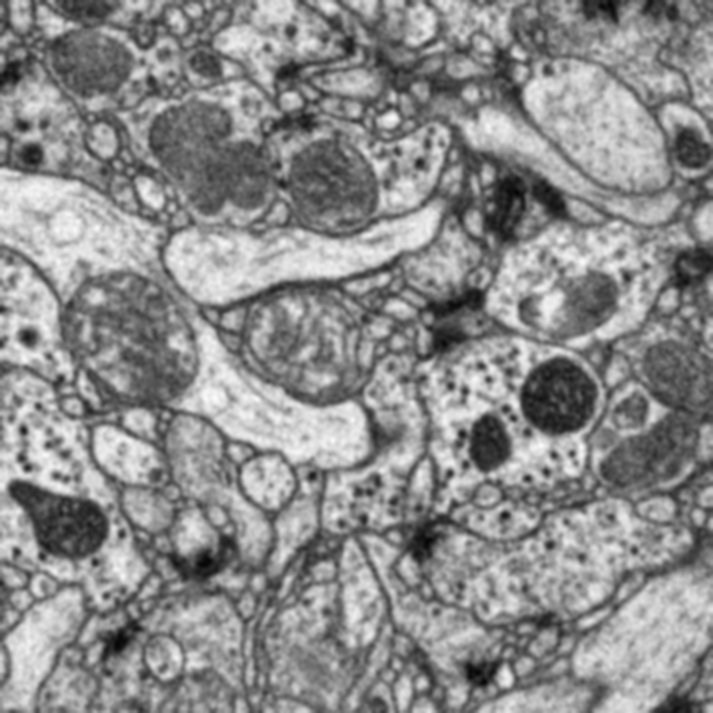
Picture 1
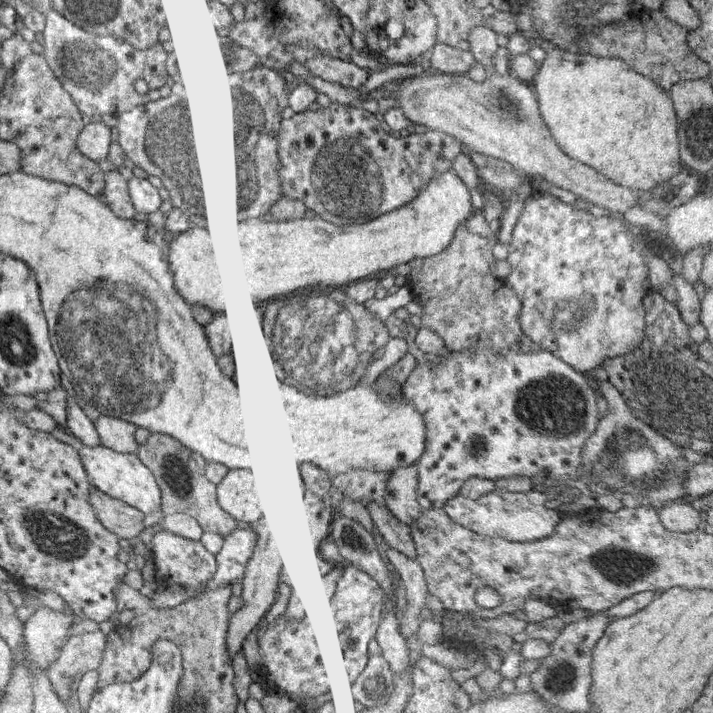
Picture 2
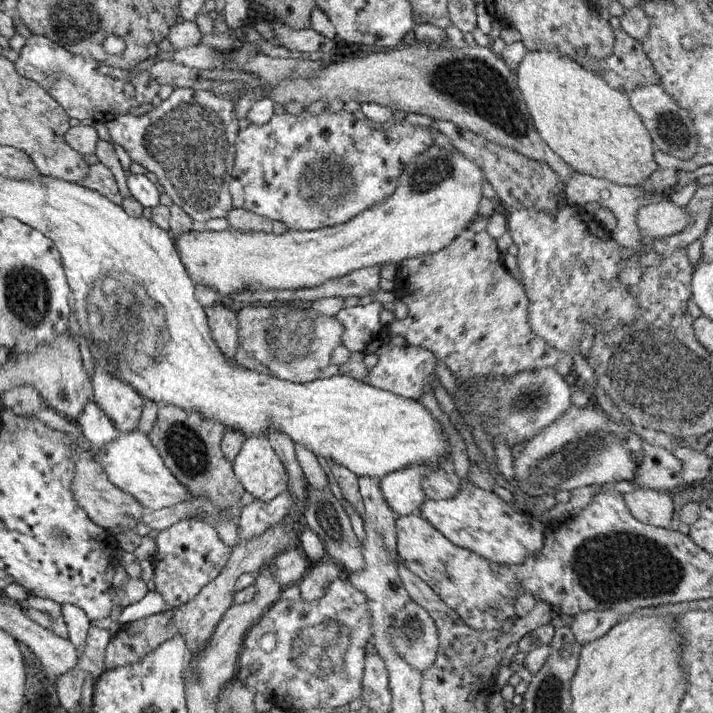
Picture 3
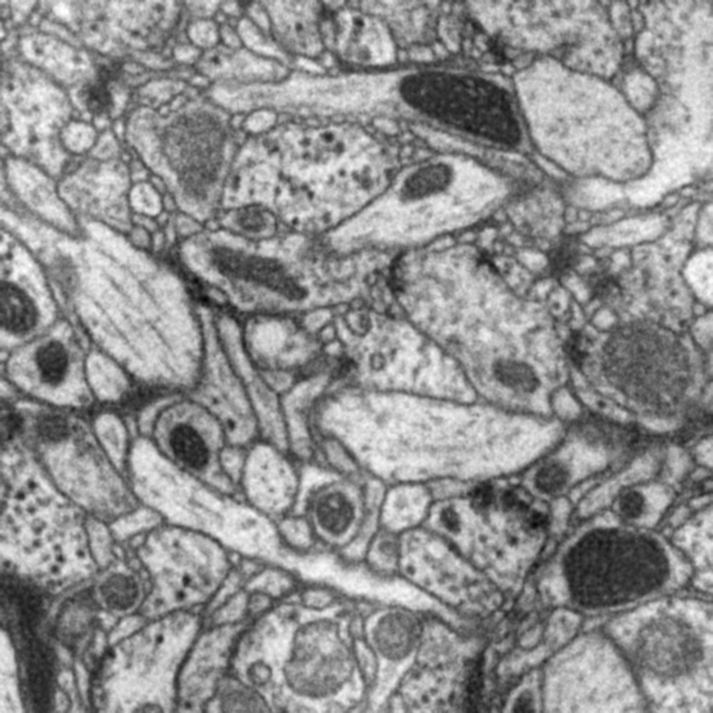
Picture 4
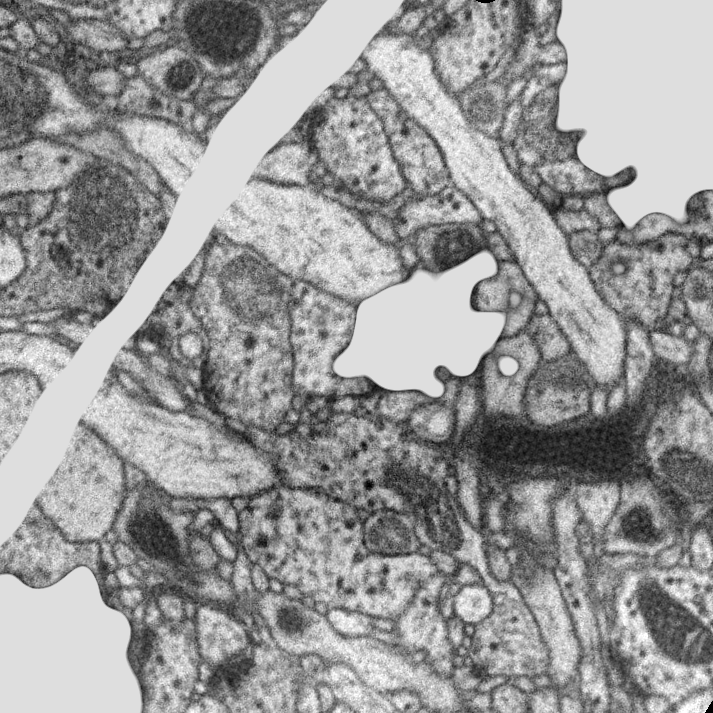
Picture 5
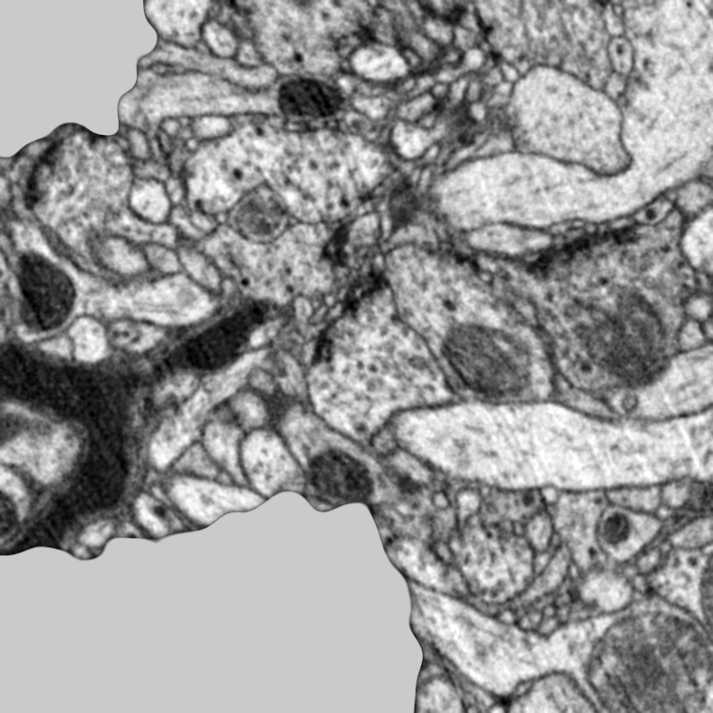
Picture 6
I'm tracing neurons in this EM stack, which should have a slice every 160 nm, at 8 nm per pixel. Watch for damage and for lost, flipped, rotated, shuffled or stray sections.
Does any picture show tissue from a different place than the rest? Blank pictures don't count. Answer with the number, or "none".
none

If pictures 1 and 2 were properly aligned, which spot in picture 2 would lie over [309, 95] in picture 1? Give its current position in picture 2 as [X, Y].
[329, 87]

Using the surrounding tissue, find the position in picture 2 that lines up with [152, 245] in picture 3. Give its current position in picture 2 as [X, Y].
[143, 261]

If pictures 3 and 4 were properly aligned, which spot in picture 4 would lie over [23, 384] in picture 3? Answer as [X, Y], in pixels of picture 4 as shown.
[26, 385]

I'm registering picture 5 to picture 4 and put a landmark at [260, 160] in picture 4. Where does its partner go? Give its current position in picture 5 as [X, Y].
[354, 585]

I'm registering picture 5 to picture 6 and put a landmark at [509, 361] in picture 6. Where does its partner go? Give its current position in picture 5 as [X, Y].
[241, 292]

